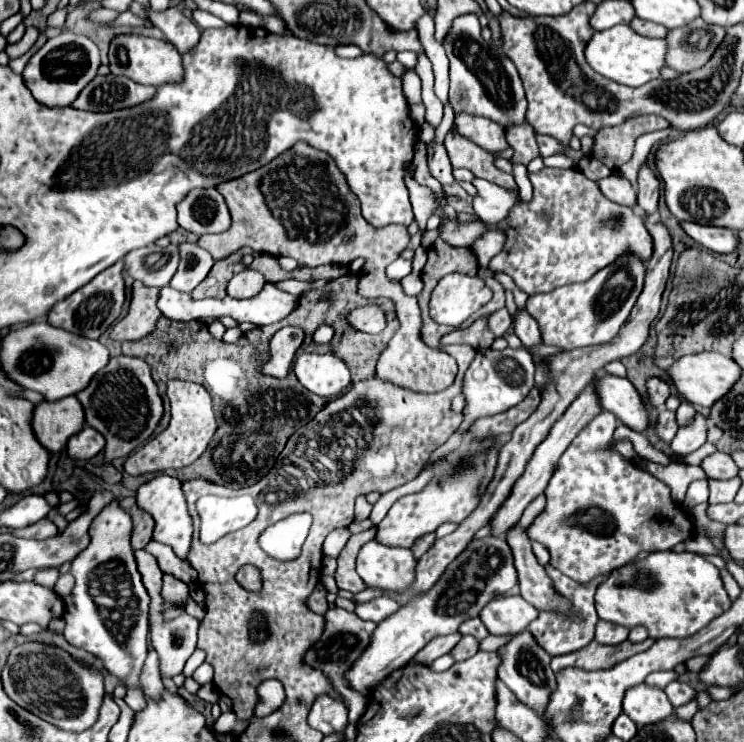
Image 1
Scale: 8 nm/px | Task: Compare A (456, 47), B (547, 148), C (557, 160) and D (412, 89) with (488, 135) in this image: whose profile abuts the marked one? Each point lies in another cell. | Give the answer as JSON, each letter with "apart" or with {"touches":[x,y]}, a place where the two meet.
{"A":{"touches":[482,116]},"B":"apart","C":"apart","D":"apart"}

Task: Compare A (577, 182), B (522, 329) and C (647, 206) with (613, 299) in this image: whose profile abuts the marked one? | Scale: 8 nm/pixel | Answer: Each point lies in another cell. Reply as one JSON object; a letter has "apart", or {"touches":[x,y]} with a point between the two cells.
{"A":{"touches":[592,277]},"B":{"touches":[536,322]},"C":"apart"}

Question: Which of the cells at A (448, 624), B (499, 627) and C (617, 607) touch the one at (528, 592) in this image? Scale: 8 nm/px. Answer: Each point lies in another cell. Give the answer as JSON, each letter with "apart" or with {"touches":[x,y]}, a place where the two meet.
{"A":{"touches":[511,555]},"B":{"touches":[527,601]},"C":"apart"}

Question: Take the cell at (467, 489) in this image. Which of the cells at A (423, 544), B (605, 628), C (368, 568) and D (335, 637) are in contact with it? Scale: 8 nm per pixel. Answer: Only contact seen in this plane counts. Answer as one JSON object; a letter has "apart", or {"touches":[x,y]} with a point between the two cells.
{"A":{"touches":[421,536]},"B":"apart","C":{"touches":[391,544]},"D":"apart"}

